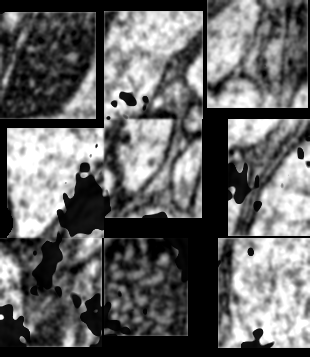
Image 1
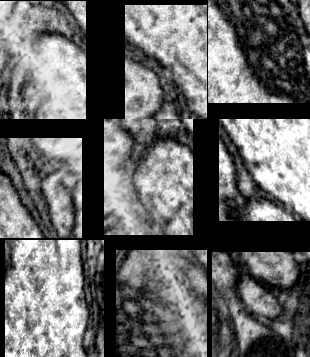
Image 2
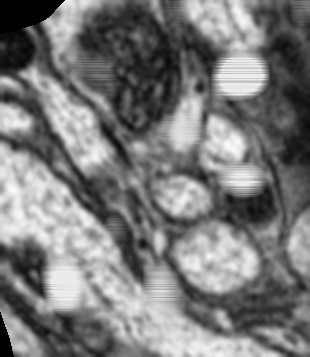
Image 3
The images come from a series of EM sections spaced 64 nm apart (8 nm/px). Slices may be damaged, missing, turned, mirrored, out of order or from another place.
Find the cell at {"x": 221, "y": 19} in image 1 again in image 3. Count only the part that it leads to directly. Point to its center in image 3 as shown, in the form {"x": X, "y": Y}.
{"x": 213, "y": 255}

